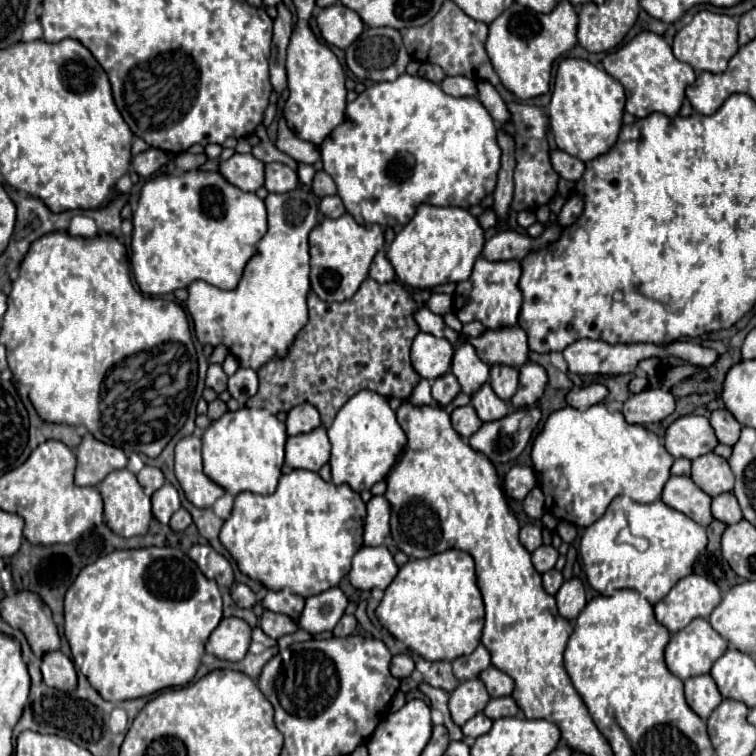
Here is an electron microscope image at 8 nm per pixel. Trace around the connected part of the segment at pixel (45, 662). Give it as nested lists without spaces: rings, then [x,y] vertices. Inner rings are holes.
[[[62,651],[44,653],[42,663],[40,663],[40,671],[42,671],[44,683],[48,687],[54,687],[60,691],[72,691],[76,687],[74,663]]]

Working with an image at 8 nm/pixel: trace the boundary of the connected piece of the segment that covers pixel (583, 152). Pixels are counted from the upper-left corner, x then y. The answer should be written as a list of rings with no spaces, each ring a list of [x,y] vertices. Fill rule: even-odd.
[[[562,59],[554,79],[550,111],[550,127],[558,149],[590,161],[606,153],[618,137],[624,113],[624,87],[604,69],[586,59]]]

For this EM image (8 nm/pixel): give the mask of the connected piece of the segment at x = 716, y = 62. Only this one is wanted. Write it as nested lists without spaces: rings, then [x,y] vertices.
[[[700,11],[694,15],[694,19],[686,27],[682,27],[676,33],[672,49],[676,59],[692,65],[692,69],[722,73],[726,71],[726,65],[732,59],[732,55],[738,51],[738,23],[734,17],[728,17],[728,15]]]

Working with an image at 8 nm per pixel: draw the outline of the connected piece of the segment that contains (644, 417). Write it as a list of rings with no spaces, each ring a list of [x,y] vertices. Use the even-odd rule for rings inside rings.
[[[644,389],[624,403],[622,415],[628,423],[656,423],[674,411],[674,395],[664,389]]]

